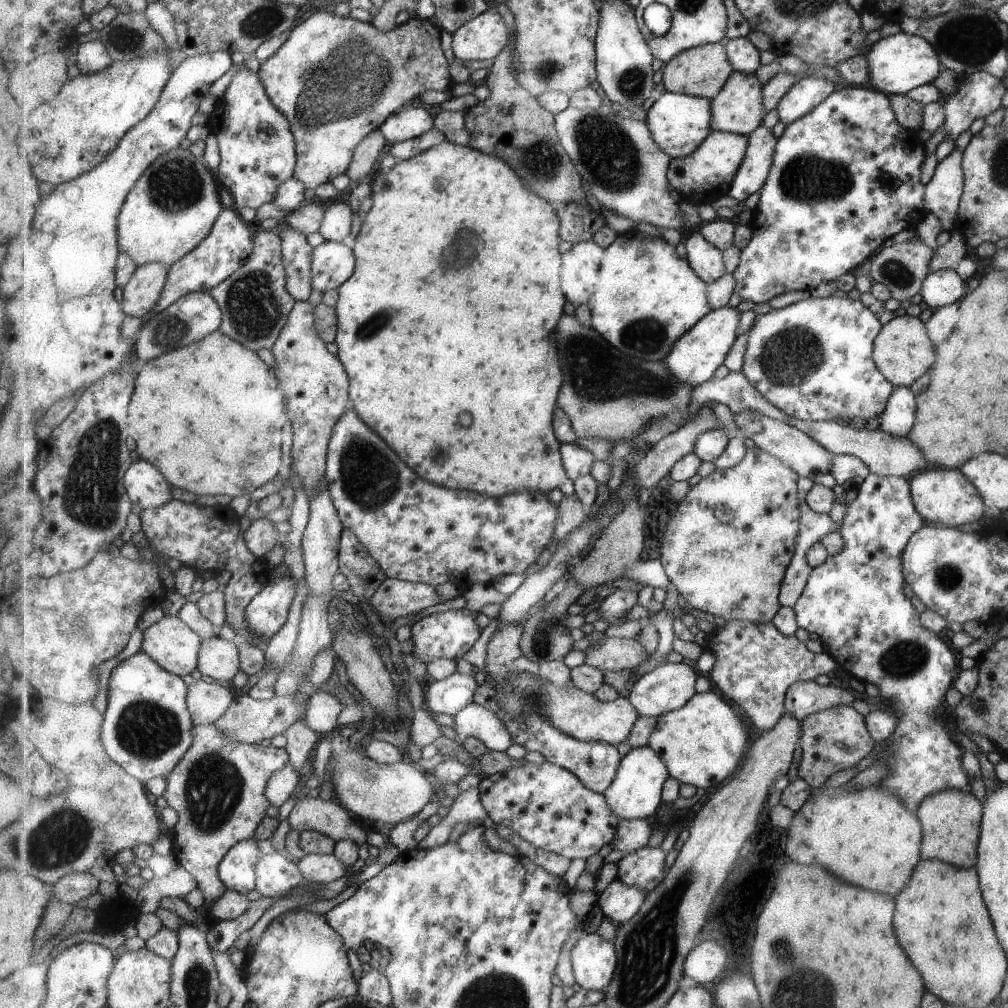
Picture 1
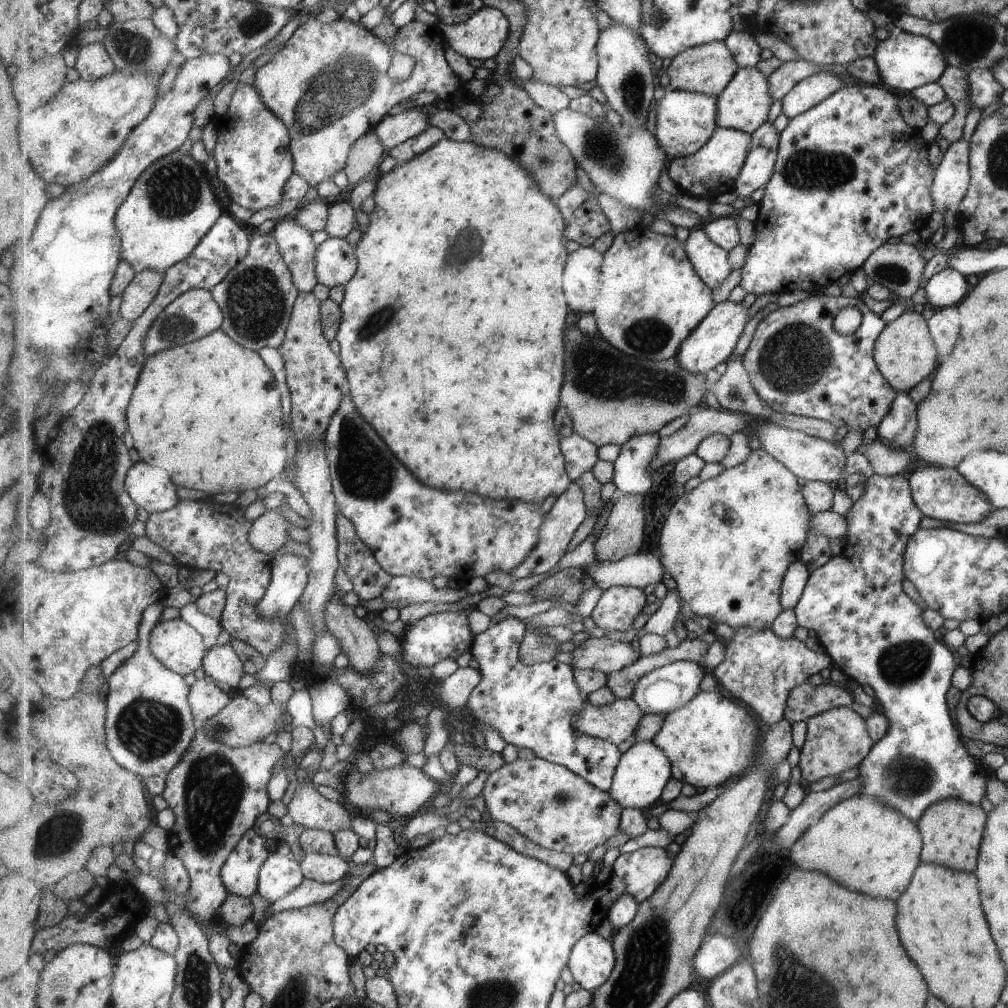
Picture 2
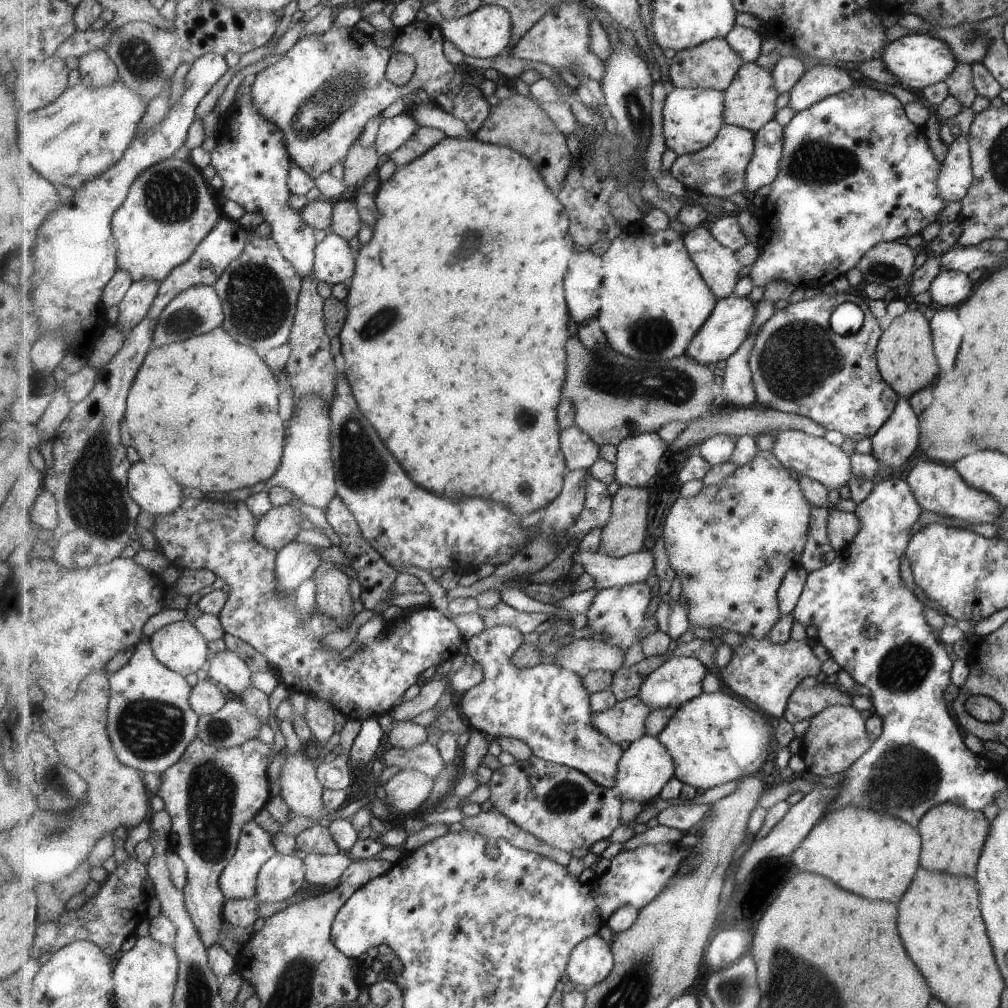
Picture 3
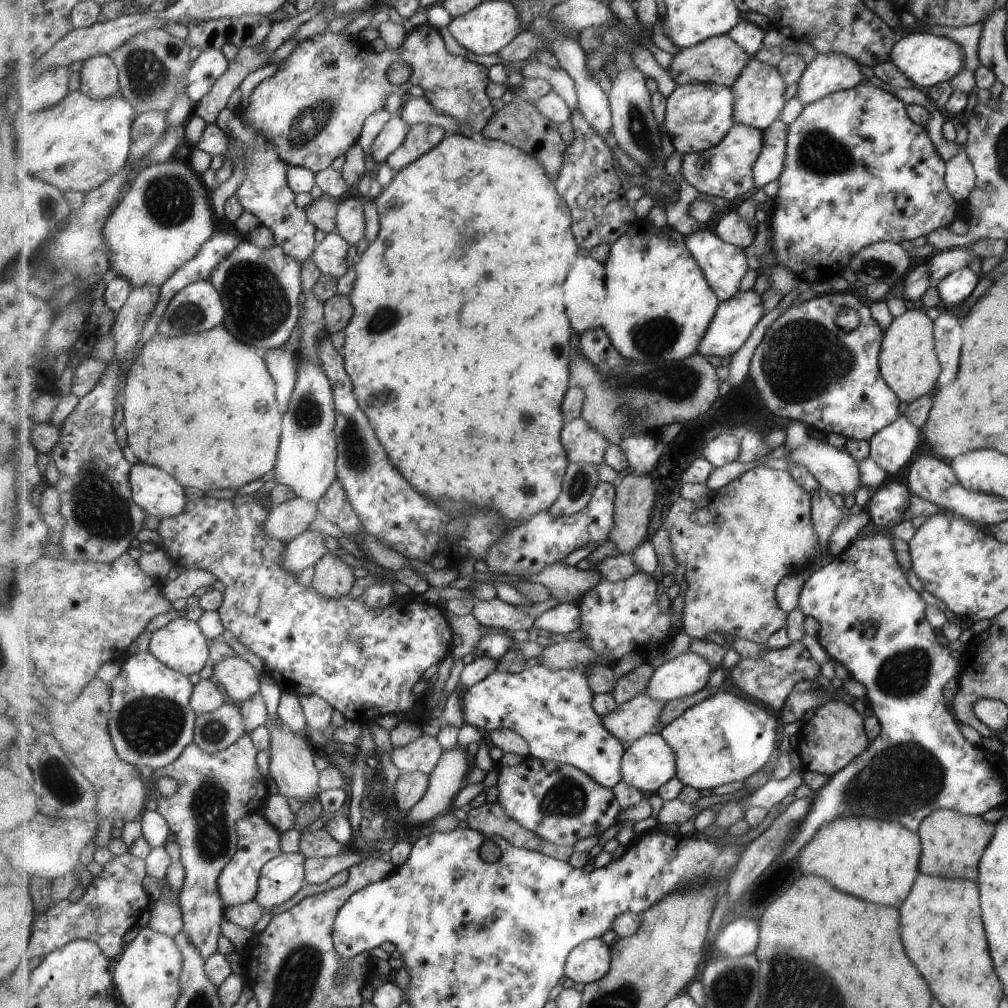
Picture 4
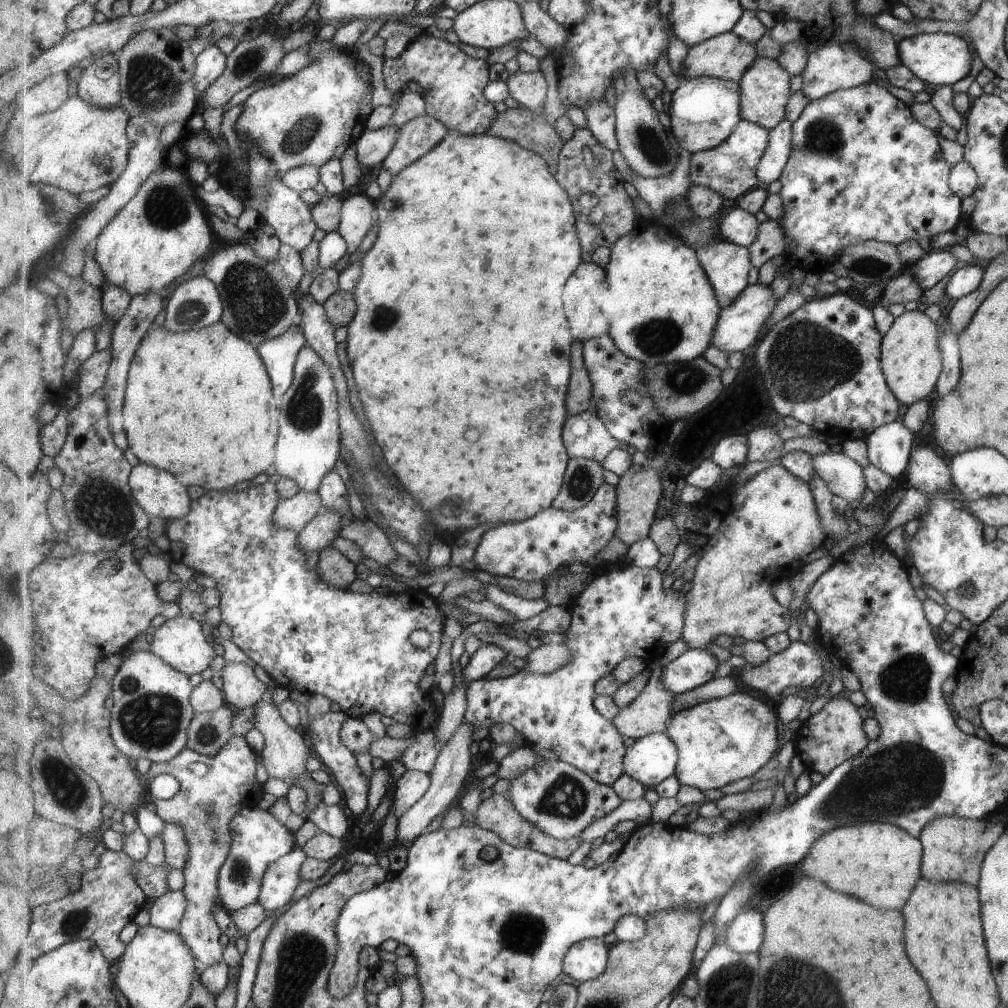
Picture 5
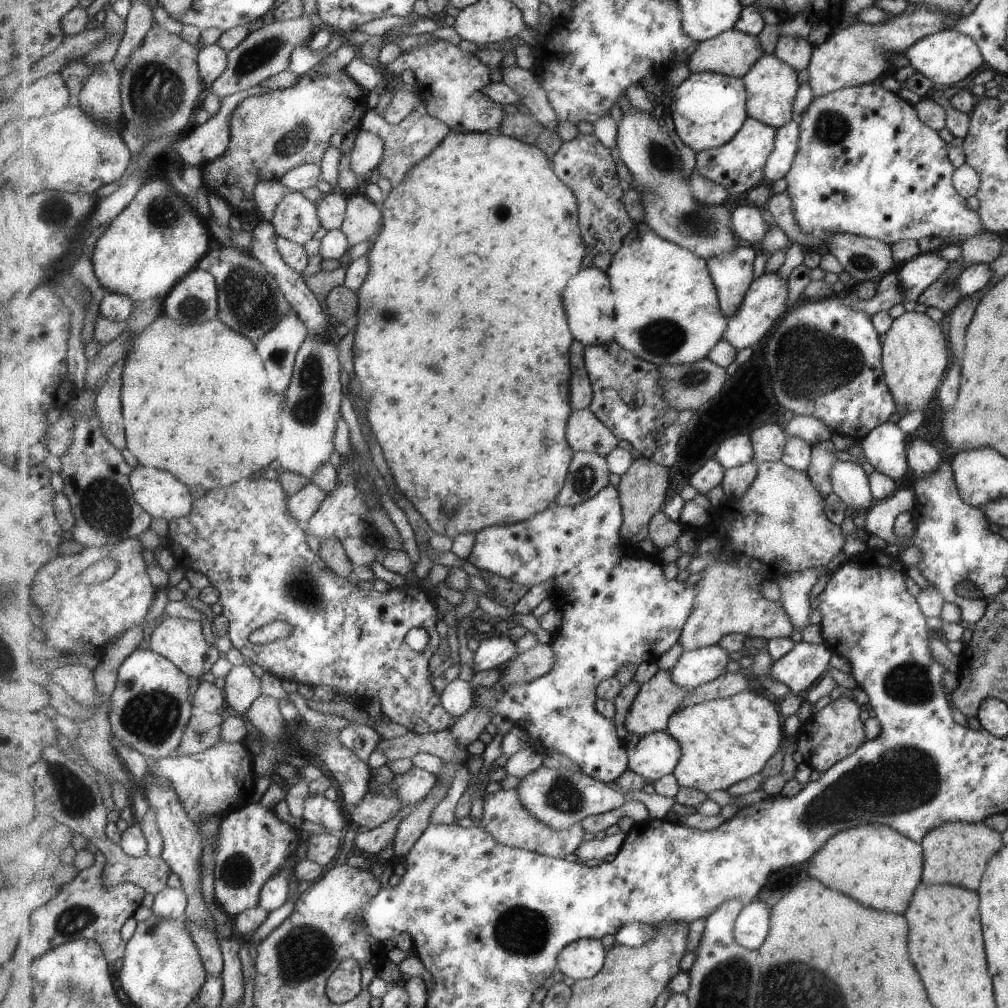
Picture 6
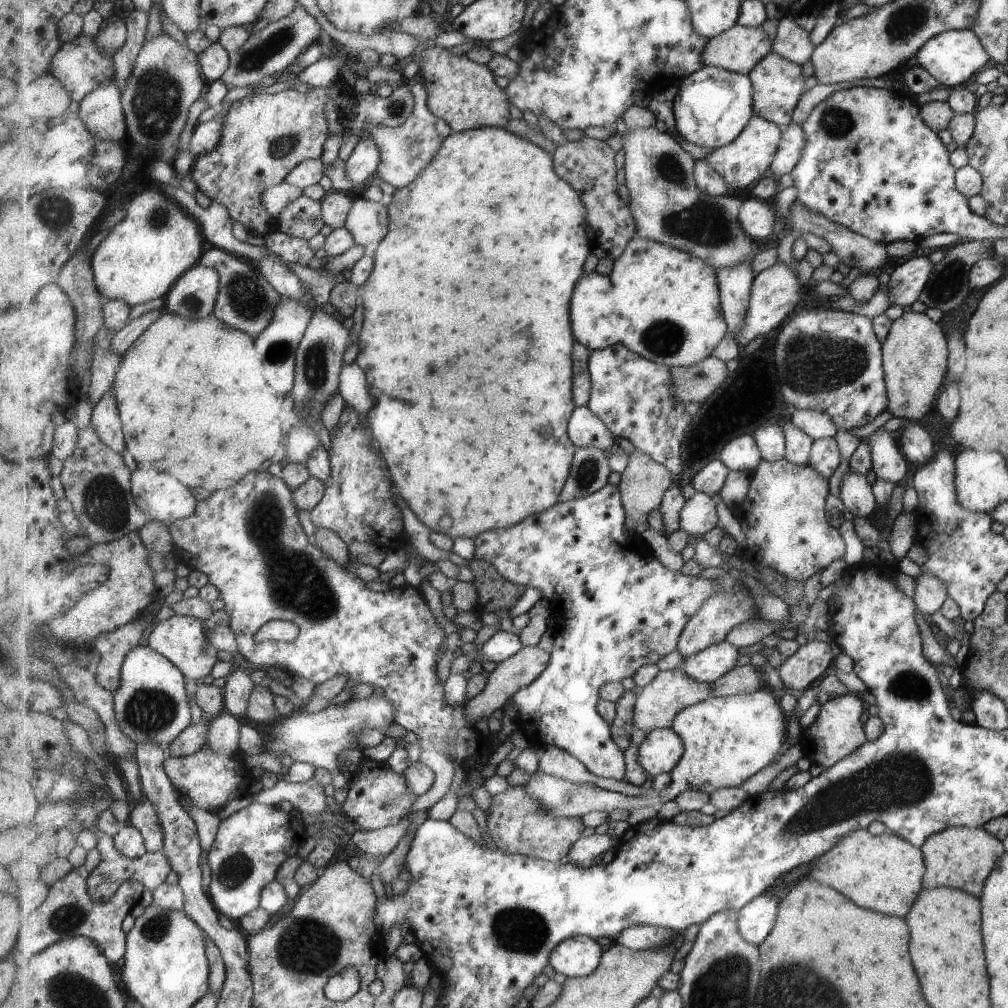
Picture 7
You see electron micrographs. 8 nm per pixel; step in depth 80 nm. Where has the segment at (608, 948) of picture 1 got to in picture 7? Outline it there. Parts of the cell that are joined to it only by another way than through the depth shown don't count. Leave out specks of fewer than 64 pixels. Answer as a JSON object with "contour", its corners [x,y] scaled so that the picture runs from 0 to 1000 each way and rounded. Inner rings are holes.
{"contour":[[[570,928],[562,931],[550,940],[546,957],[563,970],[579,969],[594,958],[598,945],[592,932],[582,928]]]}

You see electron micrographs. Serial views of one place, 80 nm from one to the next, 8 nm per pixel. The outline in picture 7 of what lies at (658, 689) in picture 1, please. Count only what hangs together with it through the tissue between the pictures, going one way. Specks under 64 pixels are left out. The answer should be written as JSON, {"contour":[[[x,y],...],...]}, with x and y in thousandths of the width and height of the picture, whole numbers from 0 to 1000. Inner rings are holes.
{"contour":[[[717,636],[679,654],[676,663],[689,675],[709,678],[730,662],[733,657],[733,643]]]}

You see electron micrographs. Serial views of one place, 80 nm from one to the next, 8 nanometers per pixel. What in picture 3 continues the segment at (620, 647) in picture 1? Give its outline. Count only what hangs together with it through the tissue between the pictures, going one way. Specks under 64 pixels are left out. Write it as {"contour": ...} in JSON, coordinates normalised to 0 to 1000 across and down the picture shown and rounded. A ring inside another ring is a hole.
{"contour":[[[581,632],[557,642],[550,649],[550,658],[579,672],[592,664],[610,668],[619,661],[620,652],[618,644]]]}

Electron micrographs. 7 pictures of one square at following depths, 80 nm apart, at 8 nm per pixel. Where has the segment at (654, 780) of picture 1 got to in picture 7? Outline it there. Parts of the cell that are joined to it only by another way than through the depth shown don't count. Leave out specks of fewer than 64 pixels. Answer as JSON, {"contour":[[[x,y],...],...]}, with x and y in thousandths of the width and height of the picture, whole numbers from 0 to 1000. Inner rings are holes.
{"contour":[[[668,721],[650,723],[635,738],[633,757],[641,762],[644,772],[666,766],[680,748],[681,738]]]}

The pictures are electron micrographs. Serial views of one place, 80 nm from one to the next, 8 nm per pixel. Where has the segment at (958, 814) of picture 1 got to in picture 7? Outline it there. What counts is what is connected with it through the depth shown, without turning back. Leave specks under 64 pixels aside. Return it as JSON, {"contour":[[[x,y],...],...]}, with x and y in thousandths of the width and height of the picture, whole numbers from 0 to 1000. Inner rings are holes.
{"contour":[[[943,820],[922,829],[915,837],[916,854],[920,855],[920,869],[916,869],[916,881],[941,879],[955,883],[963,889],[971,889],[975,875],[996,847],[994,834],[983,829],[975,820]]]}

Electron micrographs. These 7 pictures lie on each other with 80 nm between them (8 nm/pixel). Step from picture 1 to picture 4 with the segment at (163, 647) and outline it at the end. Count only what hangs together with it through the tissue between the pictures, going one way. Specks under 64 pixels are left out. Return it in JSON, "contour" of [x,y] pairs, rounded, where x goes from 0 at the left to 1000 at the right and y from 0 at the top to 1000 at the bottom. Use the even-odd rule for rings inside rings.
{"contour":[[[176,612],[152,627],[148,645],[162,659],[189,671],[208,658],[207,633],[196,616]]]}

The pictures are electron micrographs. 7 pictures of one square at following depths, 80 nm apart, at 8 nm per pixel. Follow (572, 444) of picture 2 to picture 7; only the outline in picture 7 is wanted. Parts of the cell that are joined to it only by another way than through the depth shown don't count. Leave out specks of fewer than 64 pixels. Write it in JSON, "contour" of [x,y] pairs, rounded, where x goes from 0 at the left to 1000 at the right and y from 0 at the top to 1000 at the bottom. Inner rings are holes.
{"contour":[[[583,403],[571,404],[563,428],[572,444],[589,442],[603,448],[608,440],[612,440],[606,426]]]}

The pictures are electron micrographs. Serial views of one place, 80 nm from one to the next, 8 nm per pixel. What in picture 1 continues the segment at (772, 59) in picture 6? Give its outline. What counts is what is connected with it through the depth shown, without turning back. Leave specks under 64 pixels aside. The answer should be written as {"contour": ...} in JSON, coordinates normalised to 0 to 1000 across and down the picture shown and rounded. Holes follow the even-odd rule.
{"contour":[[[729,70],[717,89],[706,98],[706,126],[708,129],[723,130],[743,136],[750,127],[753,127],[753,123],[759,117],[758,89],[759,85],[750,72]]]}

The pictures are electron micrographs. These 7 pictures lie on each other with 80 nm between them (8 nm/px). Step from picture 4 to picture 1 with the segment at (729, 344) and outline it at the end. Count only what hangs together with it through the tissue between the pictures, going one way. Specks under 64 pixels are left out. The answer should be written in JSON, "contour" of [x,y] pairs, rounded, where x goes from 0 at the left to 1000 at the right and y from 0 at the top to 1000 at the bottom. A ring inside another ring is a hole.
{"contour":[[[719,303],[712,307],[705,307],[693,319],[672,340],[659,357],[665,368],[679,380],[686,380],[688,383],[700,380],[708,376],[707,371],[711,365],[721,357],[721,351],[725,349],[725,343],[731,337],[731,325],[733,325],[735,310],[731,305]]]}

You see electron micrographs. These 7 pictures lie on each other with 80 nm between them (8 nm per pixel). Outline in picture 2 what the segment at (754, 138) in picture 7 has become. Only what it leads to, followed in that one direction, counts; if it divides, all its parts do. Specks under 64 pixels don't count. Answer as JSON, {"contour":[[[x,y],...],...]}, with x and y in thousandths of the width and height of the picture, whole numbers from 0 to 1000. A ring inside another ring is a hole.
{"contour":[[[713,126],[699,146],[688,154],[669,156],[664,163],[664,175],[680,192],[707,200],[717,190],[729,189],[729,180],[744,153],[746,133],[730,127]]]}

